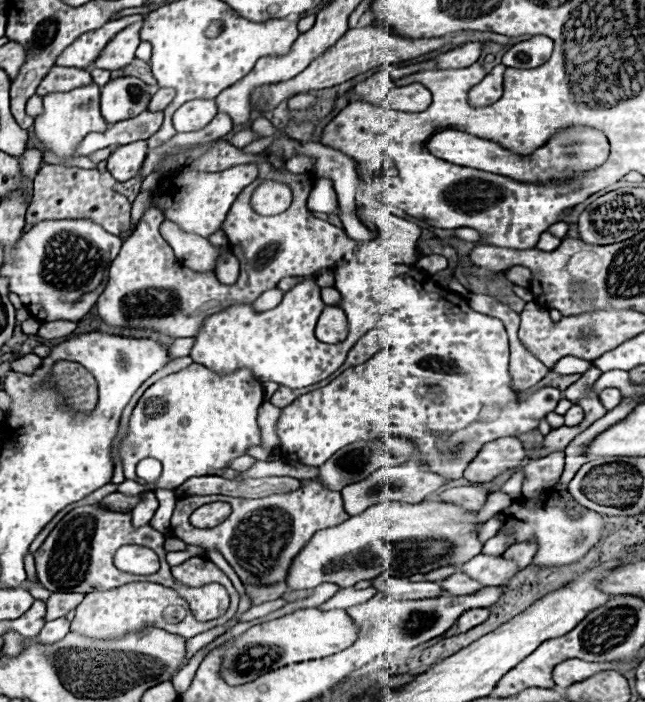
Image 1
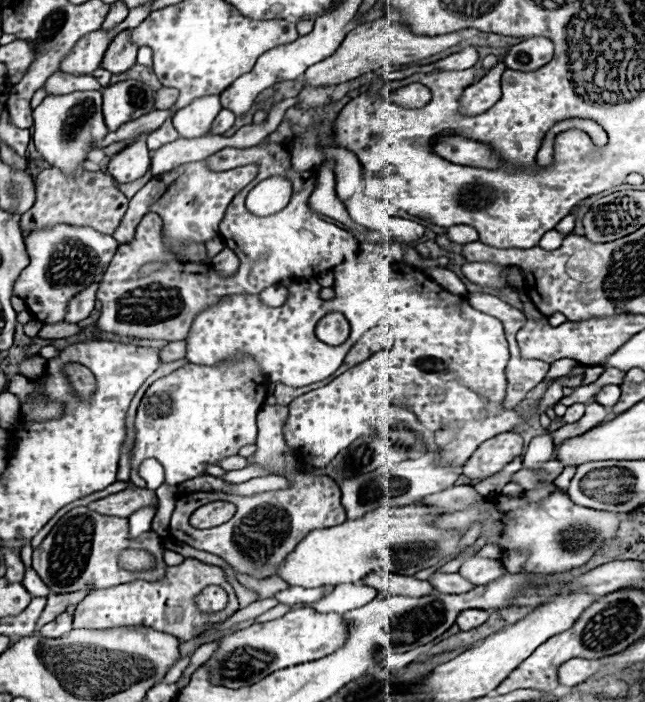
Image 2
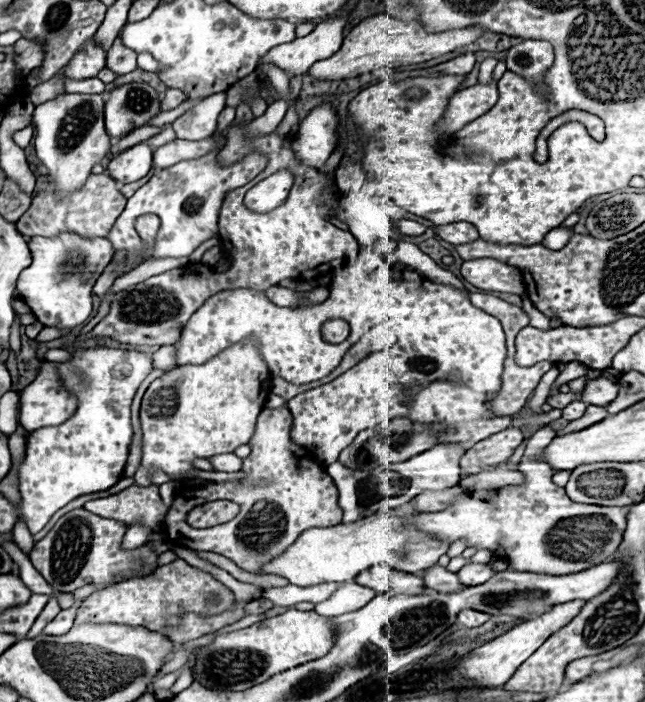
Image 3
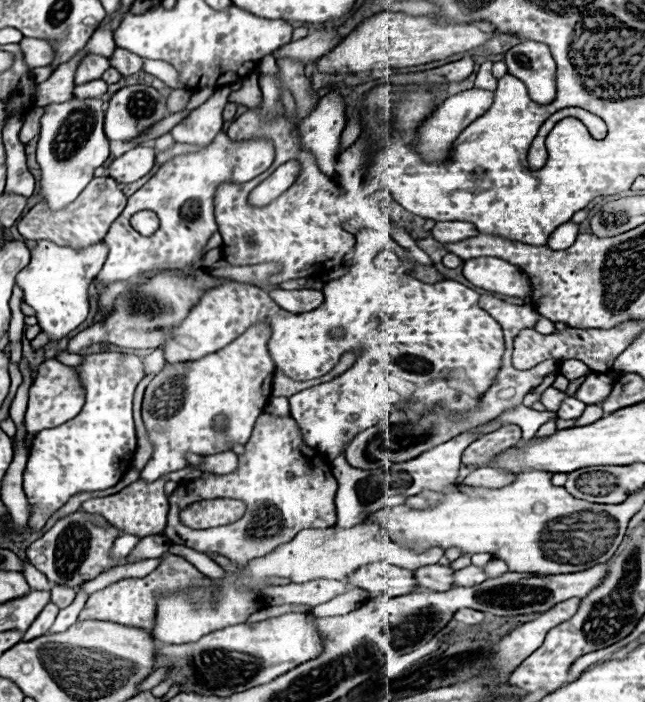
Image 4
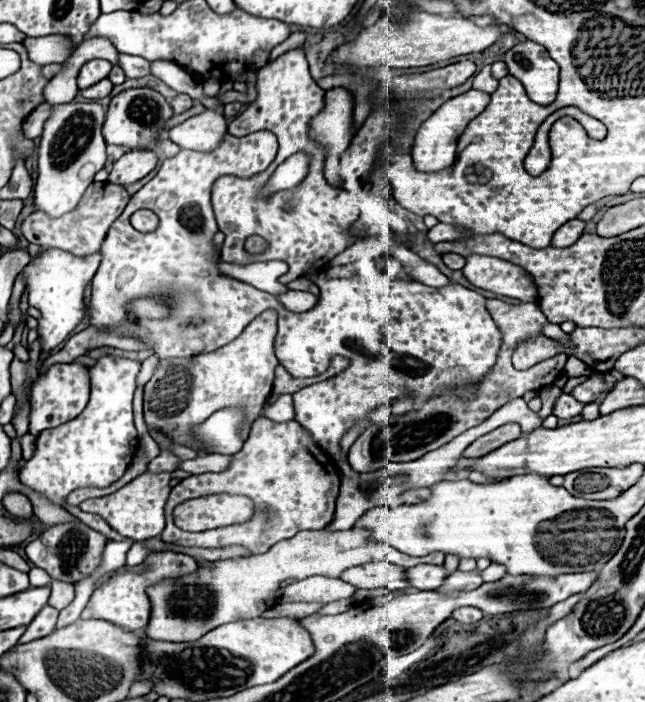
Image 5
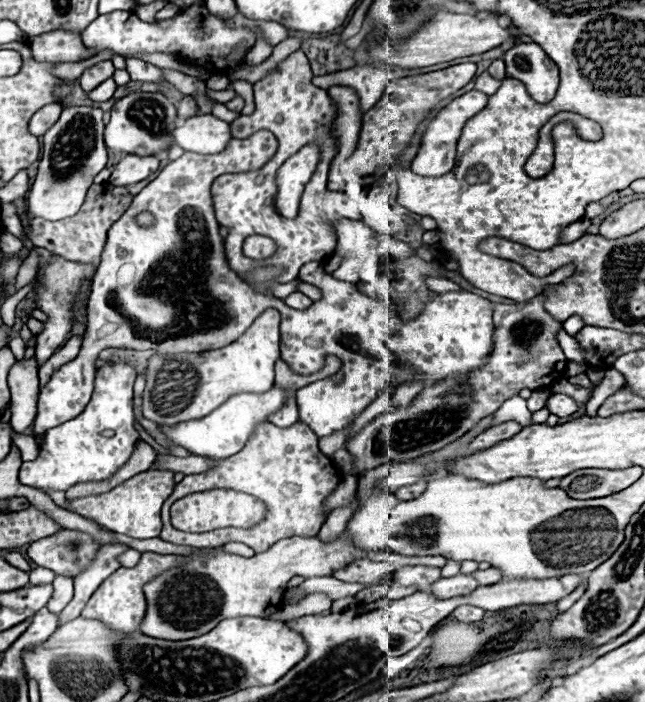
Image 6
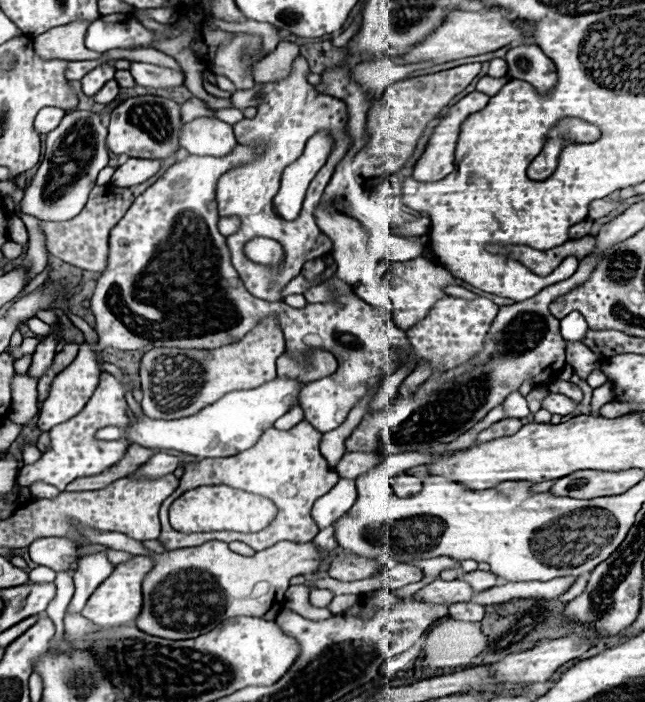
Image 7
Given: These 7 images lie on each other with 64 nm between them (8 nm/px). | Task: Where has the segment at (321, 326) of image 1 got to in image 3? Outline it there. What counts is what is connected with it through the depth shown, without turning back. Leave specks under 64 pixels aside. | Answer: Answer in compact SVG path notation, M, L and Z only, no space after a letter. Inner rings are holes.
M332 320L328 324L324 324L322 328L322 336L328 342L344 342L348 338L348 324L344 320Z

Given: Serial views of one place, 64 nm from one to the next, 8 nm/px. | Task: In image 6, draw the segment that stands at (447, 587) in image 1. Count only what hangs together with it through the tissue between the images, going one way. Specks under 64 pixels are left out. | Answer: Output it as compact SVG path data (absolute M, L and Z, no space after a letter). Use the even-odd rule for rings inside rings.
M402 566L392 572L392 578L388 584L396 586L420 586L422 590L432 584L432 580L440 578L438 568L428 568L428 566Z

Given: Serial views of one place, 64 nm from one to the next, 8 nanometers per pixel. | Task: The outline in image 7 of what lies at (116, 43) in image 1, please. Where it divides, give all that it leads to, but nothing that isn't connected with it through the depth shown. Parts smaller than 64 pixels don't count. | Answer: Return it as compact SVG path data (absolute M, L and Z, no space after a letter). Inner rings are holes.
M132 62L130 72L136 84L146 88L176 88L184 84L184 74L172 68L146 64L146 62Z

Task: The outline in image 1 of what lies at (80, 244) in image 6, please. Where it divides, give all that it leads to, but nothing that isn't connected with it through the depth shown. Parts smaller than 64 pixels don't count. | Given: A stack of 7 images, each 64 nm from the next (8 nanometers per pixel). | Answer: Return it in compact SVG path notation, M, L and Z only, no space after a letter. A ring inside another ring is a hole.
M46 164L34 178L34 198L26 210L26 224L38 224L42 220L64 220L64 218L86 218L100 224L110 234L120 234L128 228L132 204L126 196L112 188L102 186L98 170L64 168L58 164Z

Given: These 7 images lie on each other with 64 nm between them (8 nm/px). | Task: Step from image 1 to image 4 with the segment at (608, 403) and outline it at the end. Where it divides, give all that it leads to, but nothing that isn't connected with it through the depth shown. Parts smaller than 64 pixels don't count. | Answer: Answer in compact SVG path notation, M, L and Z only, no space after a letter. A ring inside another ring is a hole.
M592 372L586 376L584 384L578 388L578 392L574 394L578 400L582 400L584 404L600 404L602 400L606 400L612 392L612 380L608 374L598 374Z

